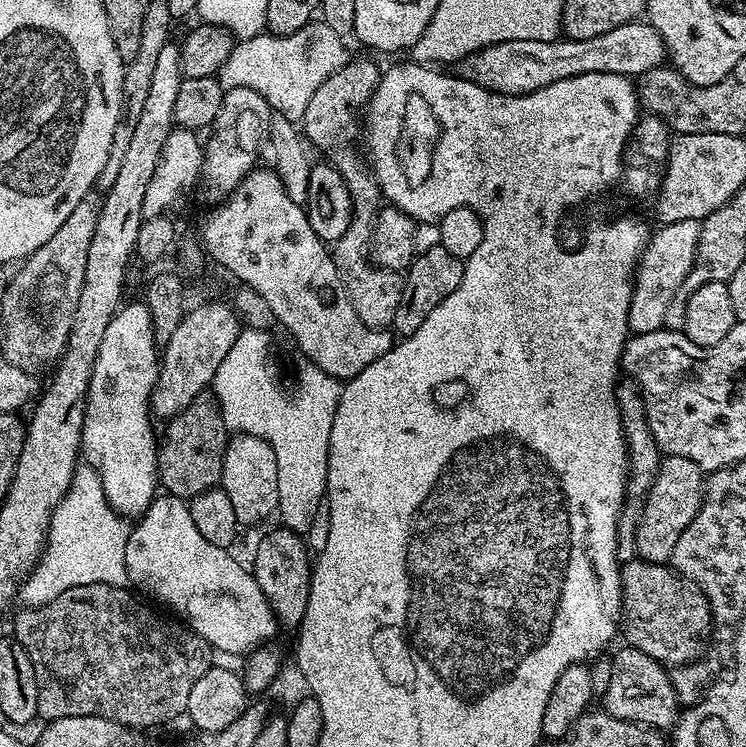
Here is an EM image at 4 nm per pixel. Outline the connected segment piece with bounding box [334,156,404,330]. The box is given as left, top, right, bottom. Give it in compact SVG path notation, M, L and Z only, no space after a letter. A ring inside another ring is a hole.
M344 156L338 161L340 177L350 190L352 221L350 226L346 226L346 234L342 239L335 241L334 259L337 268L341 270L356 268L352 272L352 277L349 275L346 280L348 297L354 306L354 314L362 318L367 328L388 330L392 328L392 319L394 314L398 314L398 306L402 302L404 277L399 272L391 272L389 268L373 266L366 262L365 242L372 239L372 227L376 221L376 213L382 207L382 193L376 184L376 179L371 174L369 165L361 157L360 160L356 156ZM360 240L364 240L364 244Z

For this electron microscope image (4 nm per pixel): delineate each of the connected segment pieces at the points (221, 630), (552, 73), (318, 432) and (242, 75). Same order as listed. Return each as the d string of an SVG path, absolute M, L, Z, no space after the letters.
M157 495L137 524L140 525L129 531L126 546L126 566L133 585L145 584L162 603L169 604L177 612L177 617L185 616L180 618L186 621L187 627L197 632L215 650L243 657L267 645L264 643L275 634L278 621L255 576L231 556L233 553L229 549L214 546L198 534L198 526L194 526L188 504L181 497Z
M633 22L585 41L557 38L492 44L459 61L458 75L503 96L528 96L534 90L542 90L554 82L562 82L562 78L574 78L578 74L605 72L635 78L646 74L646 70L661 67L665 60L664 43L651 24Z
M245 327L217 366L210 388L229 433L257 436L274 450L278 462L278 516L284 519L283 527L306 534L328 491L328 443L342 384L305 363L296 397L287 396L268 361L272 352L270 336L267 331Z
M321 20L313 21L294 36L266 37L261 34L239 41L233 47L230 58L220 67L218 79L226 90L257 90L266 98L273 111L296 124L303 121L309 100L318 86L348 63L350 56L346 54L344 43L343 37Z

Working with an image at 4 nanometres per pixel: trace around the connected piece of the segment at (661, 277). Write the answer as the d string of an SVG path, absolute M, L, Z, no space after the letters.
M687 220L673 224L660 224L649 235L640 259L636 261L636 270L632 282L632 297L628 311L628 326L633 333L657 332L664 327L666 310L670 310L670 302L674 294L678 294L678 286L690 274L696 262L696 247L700 237L700 221Z

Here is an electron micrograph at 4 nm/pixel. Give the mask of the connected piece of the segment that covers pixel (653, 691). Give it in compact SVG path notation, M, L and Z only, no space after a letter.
M621 646L611 661L610 686L602 695L603 711L619 720L643 724L653 730L671 729L676 723L678 705L669 669L650 658L650 654L642 654L642 650L627 646Z

